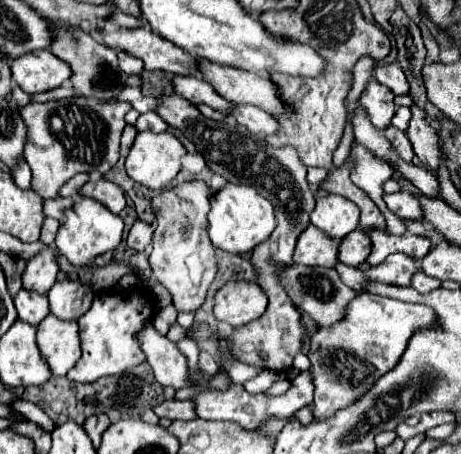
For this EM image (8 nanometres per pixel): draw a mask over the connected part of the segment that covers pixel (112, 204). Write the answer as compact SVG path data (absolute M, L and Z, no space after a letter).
M104 178L100 182L86 182L80 190L80 196L88 196L88 198L102 202L114 214L118 214L126 206L124 190L120 186L108 182L108 180L104 180Z

